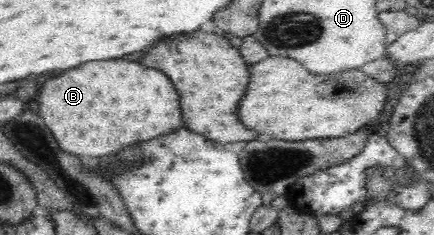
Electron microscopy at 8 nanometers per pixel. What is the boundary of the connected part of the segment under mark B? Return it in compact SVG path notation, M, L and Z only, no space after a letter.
M91 60L81 64L79 68L69 68L59 72L55 78L43 82L39 88L37 102L39 115L49 124L47 128L59 140L59 146L64 151L81 156L107 156L109 152L119 152L129 144L141 143L141 140L151 140L159 134L179 129L184 126L182 111L179 108L179 94L171 84L165 72L149 68L141 62L131 60Z

